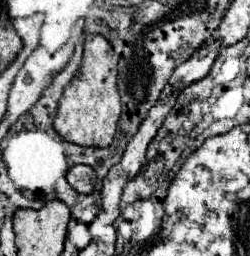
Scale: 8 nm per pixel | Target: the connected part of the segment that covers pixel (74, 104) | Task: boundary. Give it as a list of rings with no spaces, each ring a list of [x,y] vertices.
[[[95,35],[91,41],[85,43],[83,51],[83,61],[79,67],[79,73],[73,77],[73,81],[67,85],[57,117],[53,121],[55,131],[69,143],[75,145],[85,145],[85,147],[109,147],[117,121],[121,115],[121,101],[119,101],[119,91],[117,91],[117,61],[119,57],[115,55],[113,47],[109,41],[101,35]]]

